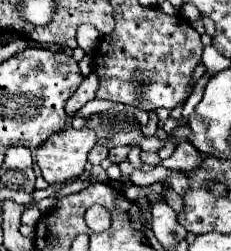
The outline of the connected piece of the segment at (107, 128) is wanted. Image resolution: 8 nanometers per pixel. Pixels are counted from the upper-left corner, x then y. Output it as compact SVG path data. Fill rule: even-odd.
M104 111L88 117L86 127L96 131L98 143L112 149L116 145L140 145L142 151L160 151L168 139L158 139L156 135L146 137L140 123L132 113Z

